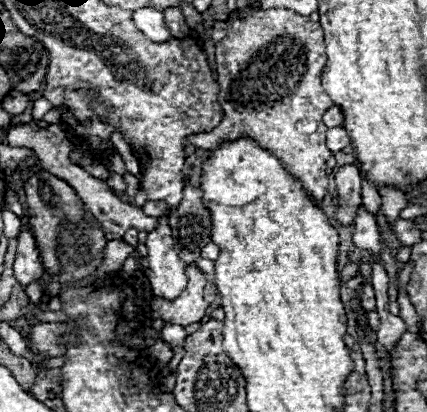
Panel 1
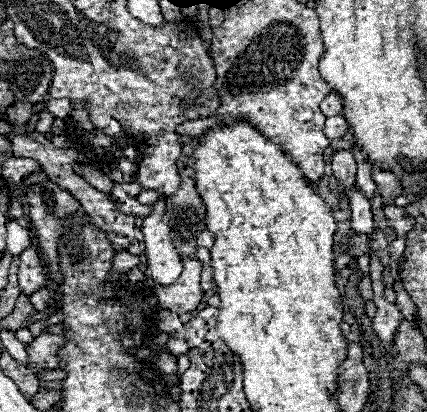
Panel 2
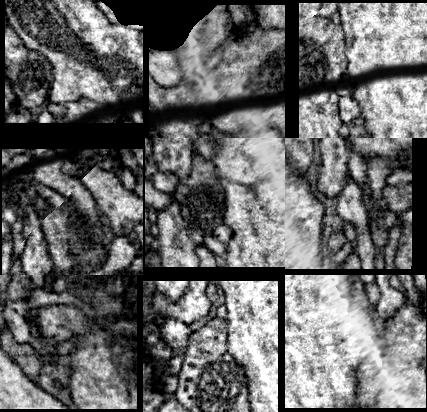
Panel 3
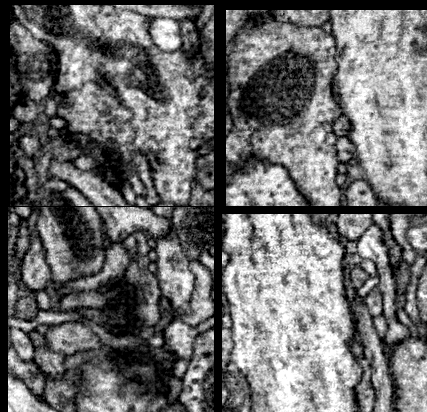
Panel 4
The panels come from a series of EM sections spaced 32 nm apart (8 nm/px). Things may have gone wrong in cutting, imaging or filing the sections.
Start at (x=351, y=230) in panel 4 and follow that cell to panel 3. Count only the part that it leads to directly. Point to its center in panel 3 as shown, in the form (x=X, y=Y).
(x=333, y=176)

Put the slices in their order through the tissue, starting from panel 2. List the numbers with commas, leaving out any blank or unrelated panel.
2, 1, 3, 4

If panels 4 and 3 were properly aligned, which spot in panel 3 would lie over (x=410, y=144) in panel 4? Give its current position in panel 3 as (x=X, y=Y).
(x=411, y=104)

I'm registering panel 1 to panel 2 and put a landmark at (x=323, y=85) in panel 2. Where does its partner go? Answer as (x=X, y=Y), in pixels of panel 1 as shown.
(x=327, y=97)

